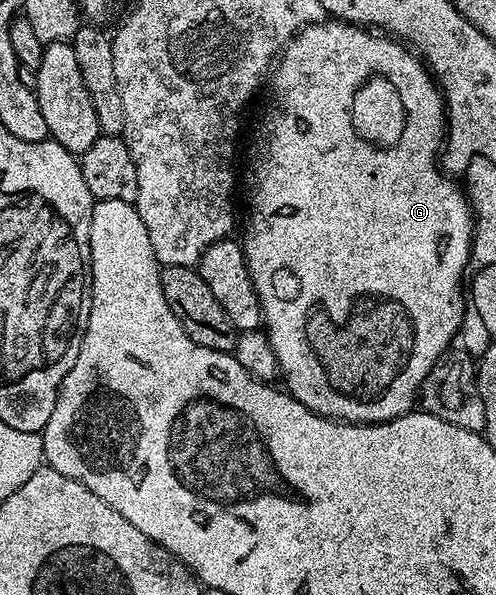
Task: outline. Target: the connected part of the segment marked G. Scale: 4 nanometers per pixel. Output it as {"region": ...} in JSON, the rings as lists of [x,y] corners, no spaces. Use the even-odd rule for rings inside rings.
{"region":[[[331,17],[319,25],[303,27],[284,46],[278,62],[271,68],[266,91],[267,87],[268,108],[248,151],[249,215],[242,246],[252,284],[260,298],[262,327],[274,349],[274,357],[278,357],[283,386],[314,413],[341,423],[385,423],[402,417],[417,406],[421,385],[453,346],[452,338],[459,336],[466,314],[460,300],[460,286],[463,283],[465,286],[464,270],[470,267],[474,216],[465,188],[445,174],[438,162],[446,142],[444,96],[428,68],[403,42]]]}

